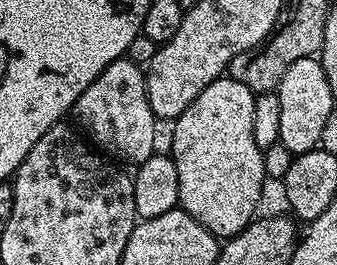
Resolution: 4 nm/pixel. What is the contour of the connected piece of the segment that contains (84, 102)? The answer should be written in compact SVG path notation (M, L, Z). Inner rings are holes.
M130 59L112 61L98 75L96 82L92 82L92 86L88 86L84 94L80 94L80 98L74 103L72 116L78 119L77 127L107 157L115 161L137 166L155 155L154 123L156 123L156 117L146 94L146 74Z

